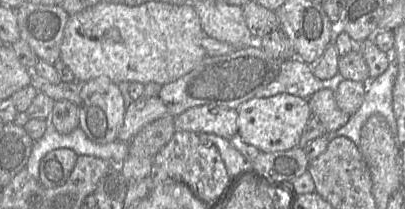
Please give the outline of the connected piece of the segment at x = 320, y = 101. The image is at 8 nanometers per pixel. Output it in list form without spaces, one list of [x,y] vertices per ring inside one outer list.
[[[326,84],[315,92],[308,98],[308,104],[312,115],[318,117],[326,132],[333,132],[344,126],[351,116],[338,107],[332,84]]]

